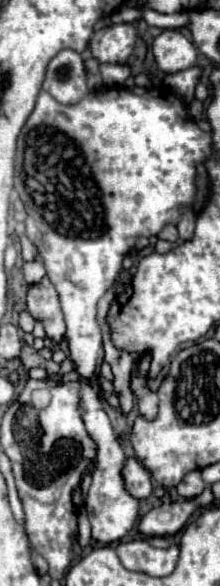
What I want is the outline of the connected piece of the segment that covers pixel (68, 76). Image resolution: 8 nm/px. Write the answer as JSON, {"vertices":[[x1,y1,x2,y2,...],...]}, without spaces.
{"vertices":[[73,49,59,51,47,65,43,89,61,105,75,105,87,93,83,57]]}

